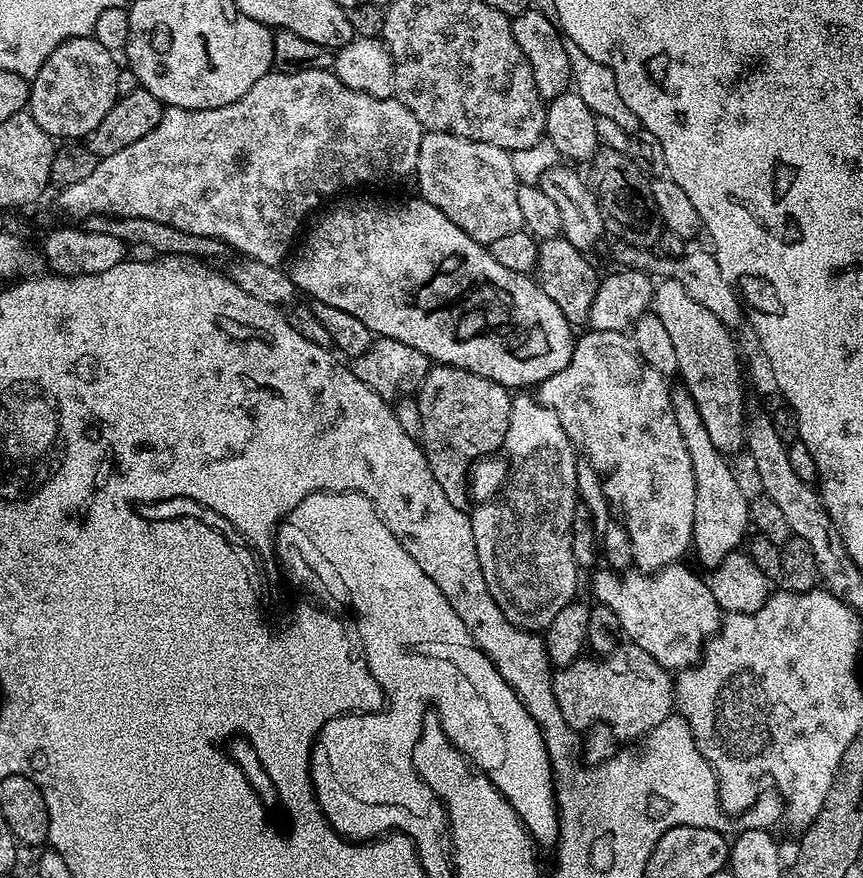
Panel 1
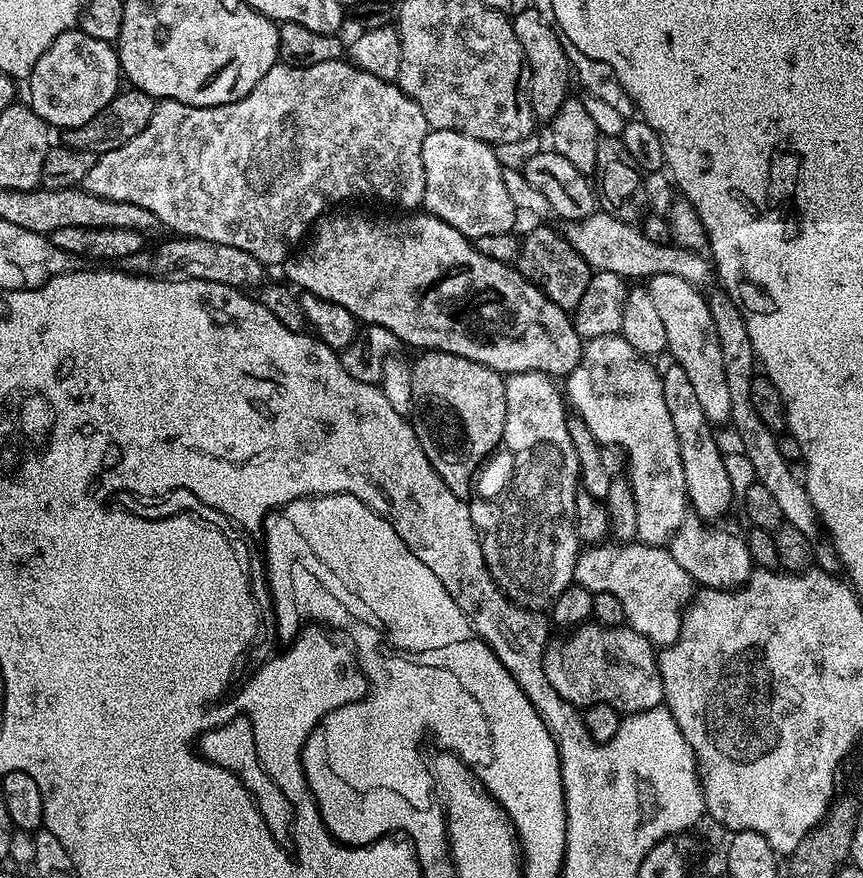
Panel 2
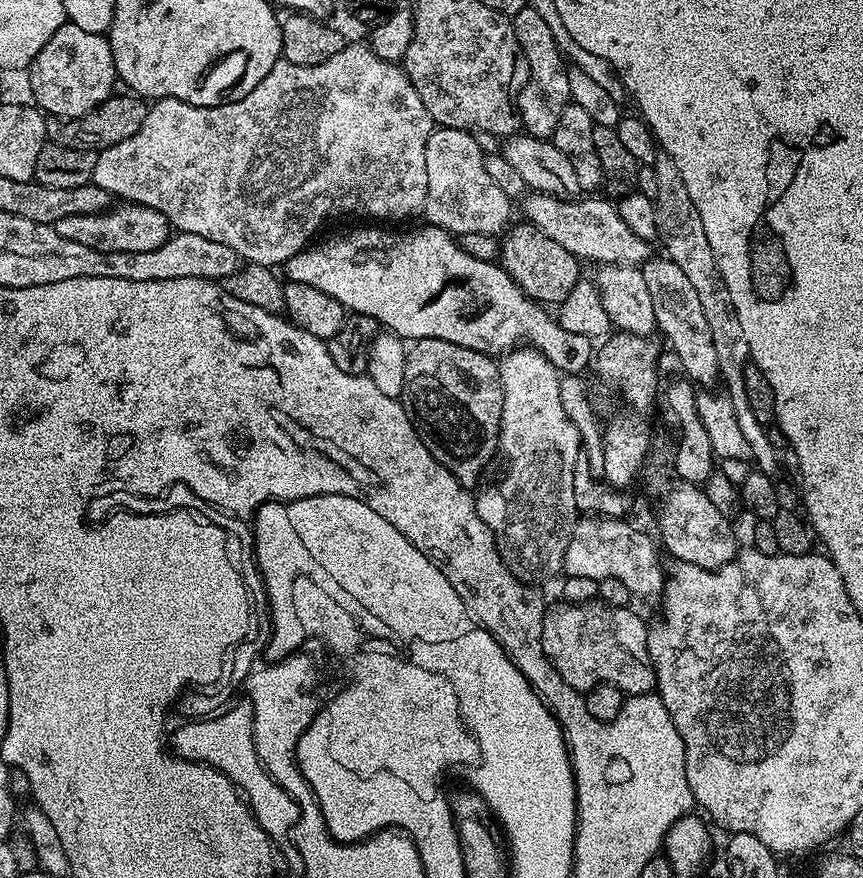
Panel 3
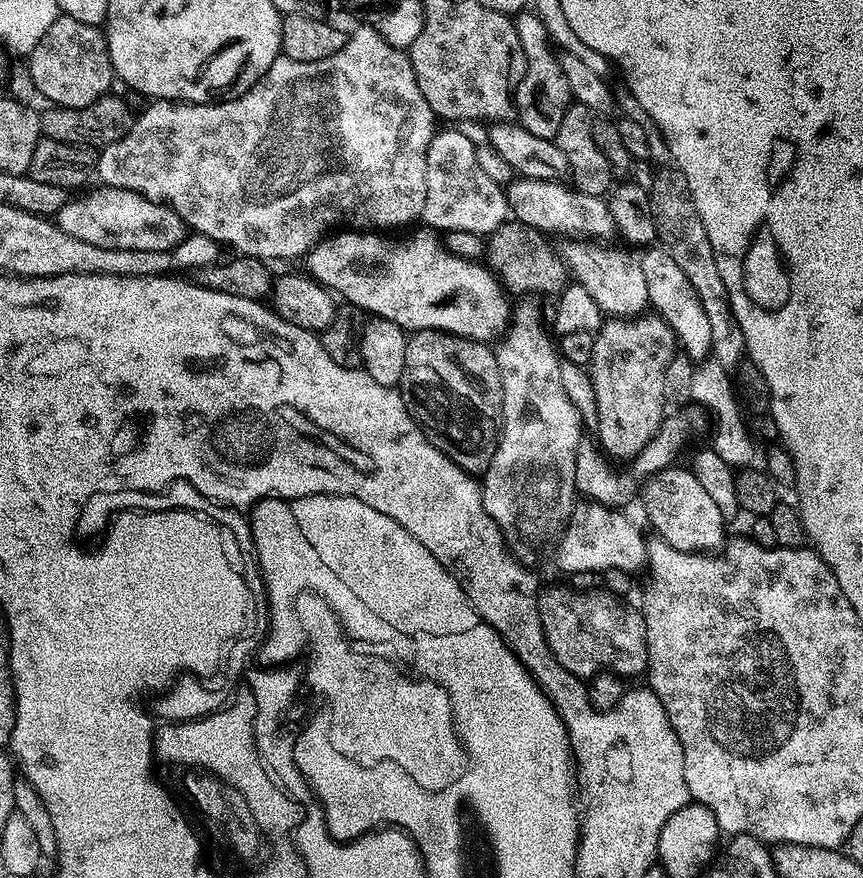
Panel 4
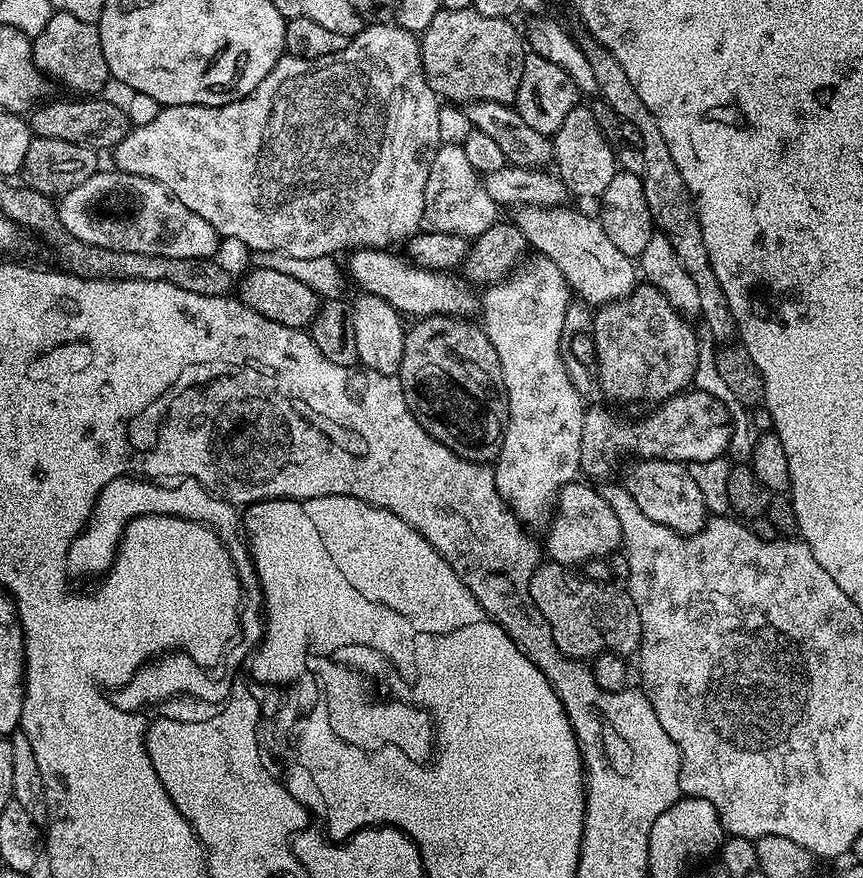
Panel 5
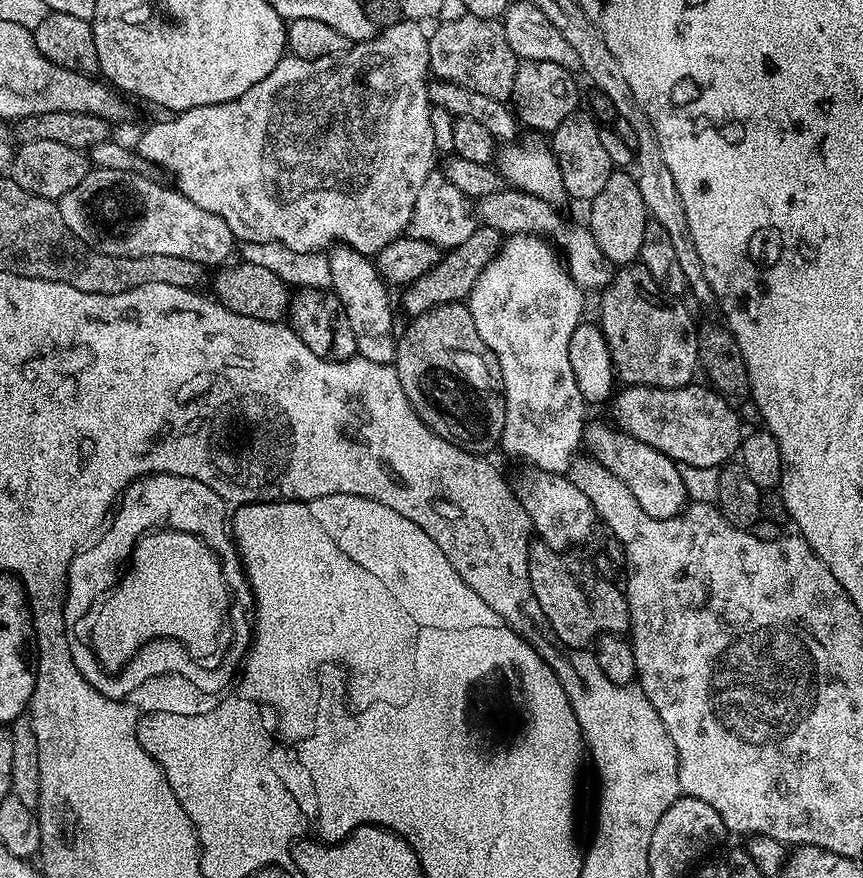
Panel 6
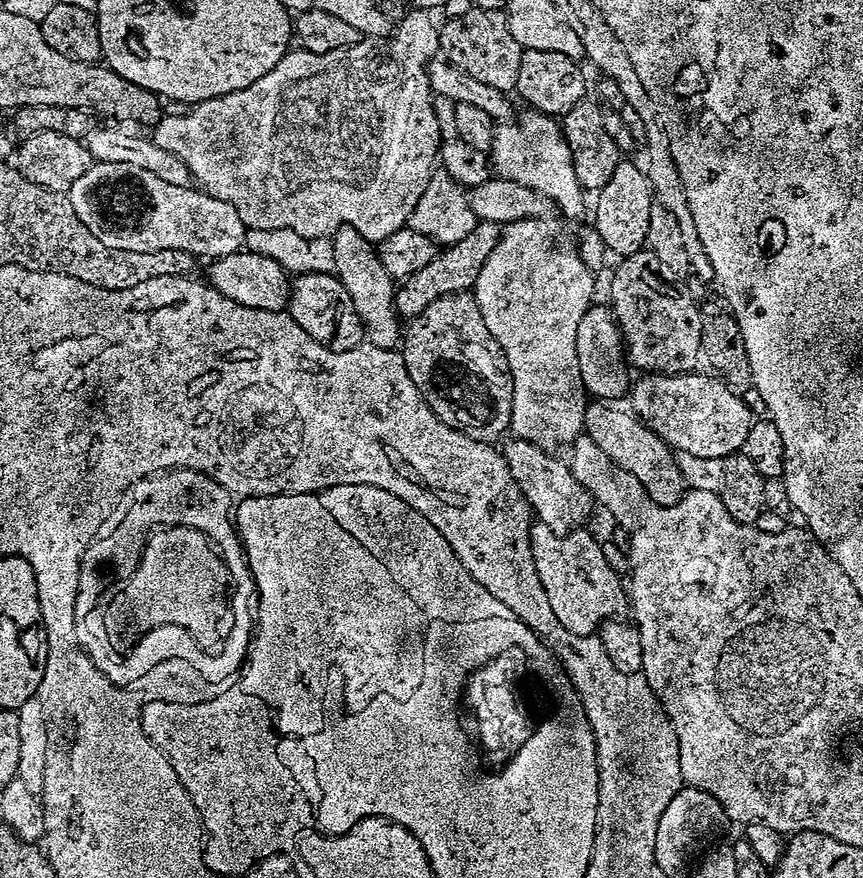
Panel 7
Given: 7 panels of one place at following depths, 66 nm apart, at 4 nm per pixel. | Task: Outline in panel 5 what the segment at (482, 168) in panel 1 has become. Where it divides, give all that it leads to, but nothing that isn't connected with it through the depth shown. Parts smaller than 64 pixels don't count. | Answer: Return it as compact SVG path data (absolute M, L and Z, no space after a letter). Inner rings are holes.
M441 143L428 164L424 224L434 232L462 234L475 238L498 223L496 211L496 199L487 193L481 173L476 172L474 166L470 166L466 150L459 143Z

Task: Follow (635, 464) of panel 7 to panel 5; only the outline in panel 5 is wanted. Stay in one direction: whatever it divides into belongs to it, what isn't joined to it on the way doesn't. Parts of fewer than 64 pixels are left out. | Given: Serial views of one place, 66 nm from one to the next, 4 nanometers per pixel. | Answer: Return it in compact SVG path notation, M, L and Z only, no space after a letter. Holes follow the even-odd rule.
M641 459L636 463L636 482L628 482L627 490L638 504L638 510L662 526L680 532L683 536L692 536L704 527L710 513L702 498L702 493L690 477L687 467L675 460Z

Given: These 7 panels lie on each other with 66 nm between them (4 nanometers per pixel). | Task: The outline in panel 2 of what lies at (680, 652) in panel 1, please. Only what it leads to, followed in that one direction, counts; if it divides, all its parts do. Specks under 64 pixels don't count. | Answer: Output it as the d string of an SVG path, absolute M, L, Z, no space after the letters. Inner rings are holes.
M601 542L585 547L576 558L574 581L593 594L614 594L622 604L627 627L642 634L653 646L673 644L680 636L680 627L684 621L684 609L692 603L694 581L678 562L674 562L667 547L652 547L641 542Z

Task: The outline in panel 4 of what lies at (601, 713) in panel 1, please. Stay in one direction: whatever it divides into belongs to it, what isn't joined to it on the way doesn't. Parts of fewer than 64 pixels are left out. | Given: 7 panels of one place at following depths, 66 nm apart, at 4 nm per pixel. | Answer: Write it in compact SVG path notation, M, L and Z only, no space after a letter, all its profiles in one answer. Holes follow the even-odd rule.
M569 586L545 587L536 602L546 642L570 674L587 678L607 670L631 678L647 669L646 626L639 607L627 608L625 601L612 592L580 591Z

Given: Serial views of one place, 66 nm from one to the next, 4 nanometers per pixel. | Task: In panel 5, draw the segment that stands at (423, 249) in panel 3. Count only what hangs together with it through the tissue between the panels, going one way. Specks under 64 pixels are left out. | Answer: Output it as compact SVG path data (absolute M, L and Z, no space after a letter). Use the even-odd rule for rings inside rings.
M357 248L347 257L347 275L360 287L361 293L377 296L394 306L405 317L423 318L437 314L447 314L461 318L475 317L478 312L478 296L467 280L447 272L432 272L417 268L403 255L395 256L395 251L382 248Z

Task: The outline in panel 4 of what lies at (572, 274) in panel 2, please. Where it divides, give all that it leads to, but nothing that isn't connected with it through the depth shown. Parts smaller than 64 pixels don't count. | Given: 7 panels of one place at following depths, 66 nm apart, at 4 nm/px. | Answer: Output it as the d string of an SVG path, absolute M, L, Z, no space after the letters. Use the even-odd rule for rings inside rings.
M515 218L509 219L502 227L491 233L487 241L487 267L495 273L509 293L512 291L559 294L565 289L570 273L561 260L561 255L556 248L552 249L548 240L549 237L538 229L526 226Z

